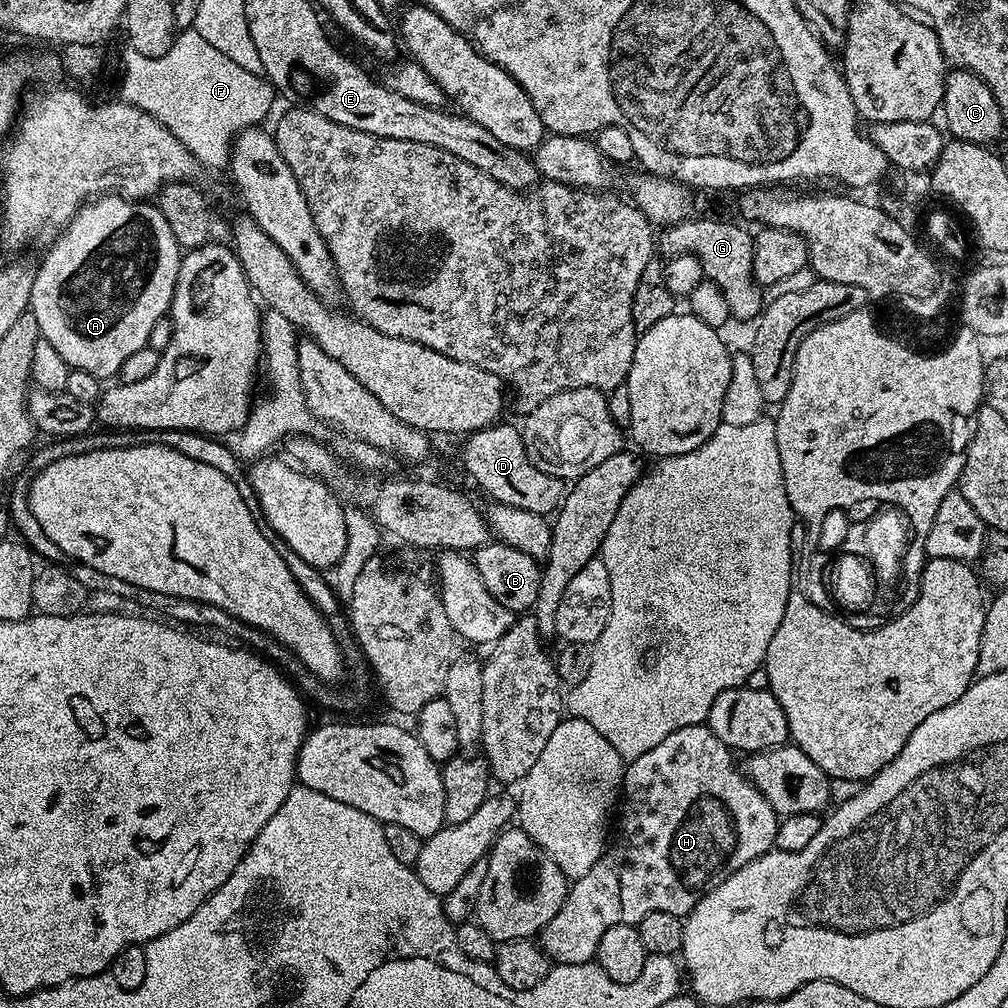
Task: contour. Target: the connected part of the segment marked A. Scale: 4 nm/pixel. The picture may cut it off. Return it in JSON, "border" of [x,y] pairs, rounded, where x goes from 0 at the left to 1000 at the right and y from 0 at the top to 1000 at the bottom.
{"border":[[[123,192],[88,197],[57,234],[44,259],[39,259],[30,309],[38,315],[41,334],[62,351],[68,366],[77,365],[98,375],[114,374],[129,351],[147,344],[153,319],[168,313],[180,244],[154,201],[136,200]]]}

